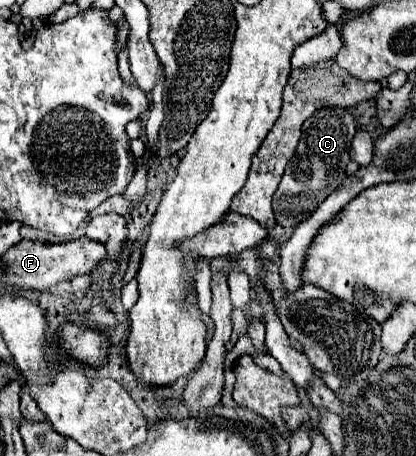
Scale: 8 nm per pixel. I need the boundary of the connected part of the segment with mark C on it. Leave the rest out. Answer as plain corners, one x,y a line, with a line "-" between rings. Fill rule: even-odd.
323,107
303,123
295,155
287,163
279,189
273,195
273,213
281,227
295,227
301,219
307,219
313,209
317,209
319,203
343,183
355,131
351,111
343,107

